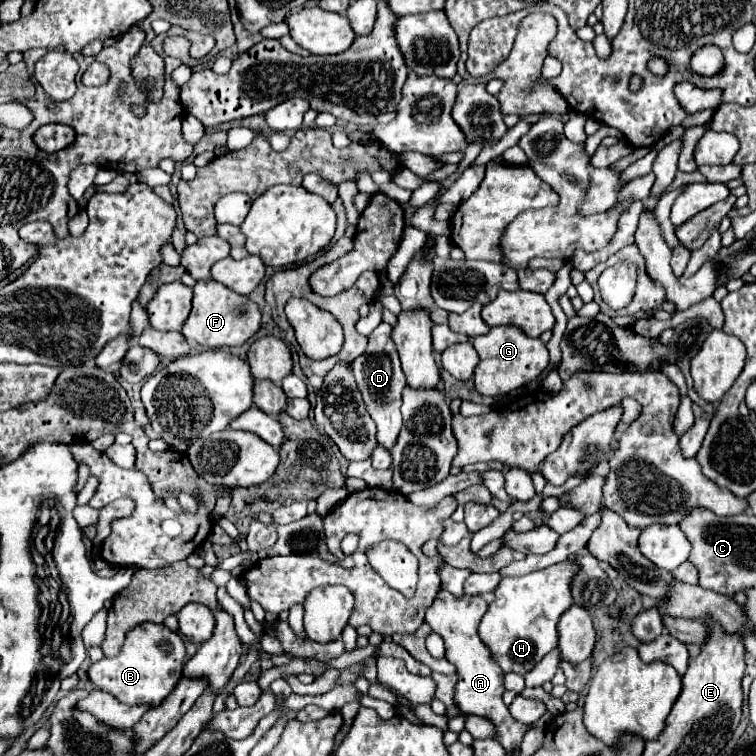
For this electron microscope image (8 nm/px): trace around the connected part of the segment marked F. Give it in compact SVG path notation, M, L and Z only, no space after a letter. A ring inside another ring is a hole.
M211 279L197 281L193 293L193 309L181 329L185 339L191 339L205 347L237 347L257 333L261 325L261 313L249 297L243 297Z

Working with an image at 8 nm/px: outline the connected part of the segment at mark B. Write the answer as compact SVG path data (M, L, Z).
M141 623L139 627L127 633L127 639L119 655L103 657L101 661L93 663L87 675L97 689L115 695L119 701L127 705L139 705L139 703L159 705L181 679L183 661L185 661L185 645L177 631L171 631L169 627L159 623Z

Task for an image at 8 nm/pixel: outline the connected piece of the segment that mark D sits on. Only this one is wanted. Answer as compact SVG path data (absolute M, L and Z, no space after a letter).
M381 323L371 335L369 335L369 345L363 355L359 355L351 363L351 371L355 375L355 383L359 385L359 391L363 395L363 403L367 407L367 413L377 425L377 443L381 447L391 447L395 445L395 439L399 437L399 431L403 427L403 417L401 417L401 393L405 389L405 375L401 371L399 355L395 351L395 343L391 339L393 327L387 323Z

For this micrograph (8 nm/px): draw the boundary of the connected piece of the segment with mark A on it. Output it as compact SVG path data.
M441 589L437 599L433 601L433 605L427 609L425 621L431 625L431 629L435 633L439 633L445 639L445 657L455 665L459 681L455 685L455 703L459 705L459 709L467 715L481 715L487 717L495 723L497 727L497 741L505 747L505 751L509 753L515 745L521 743L523 735L527 729L527 725L515 721L507 709L507 705L503 703L503 671L501 667L491 659L491 653L487 651L485 643L479 639L477 635L477 625L479 619L485 615L487 611L487 603L481 597L453 597L449 591Z

